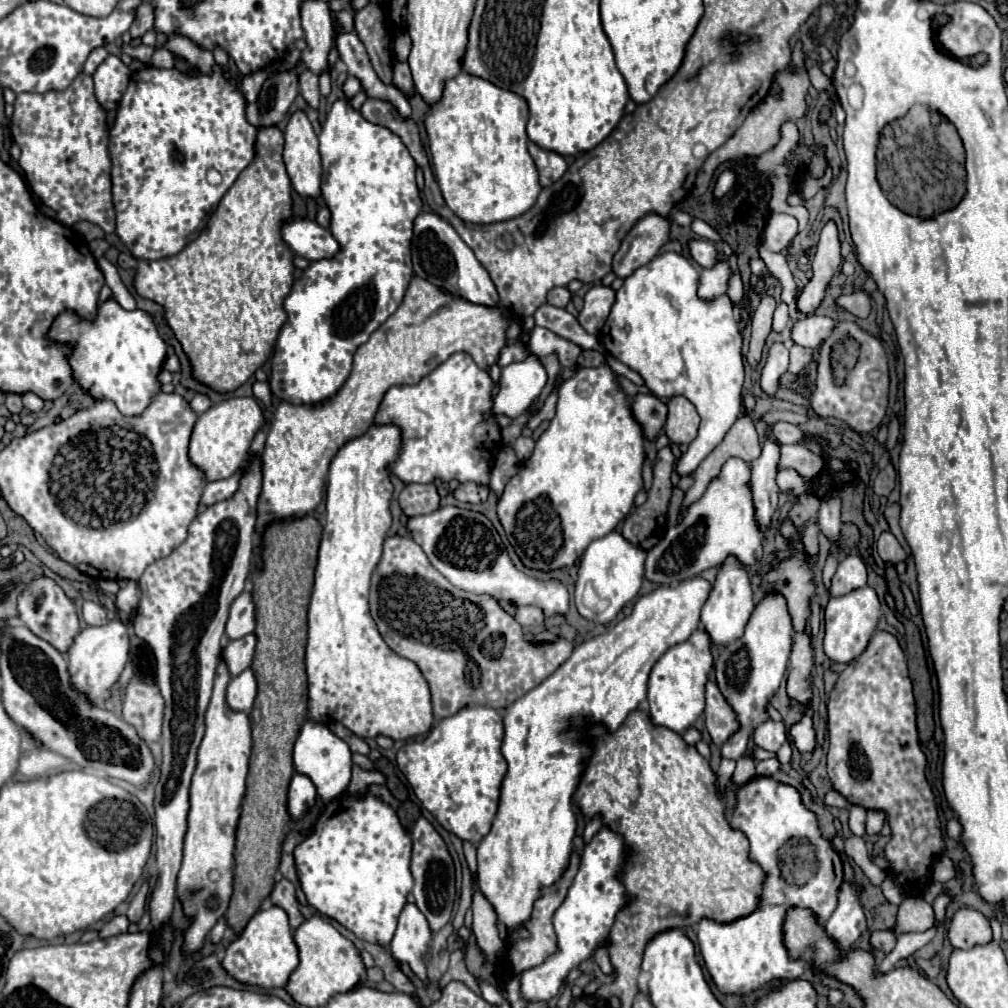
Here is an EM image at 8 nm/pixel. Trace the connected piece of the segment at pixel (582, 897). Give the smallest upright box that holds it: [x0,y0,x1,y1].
[519,827,627,1001]

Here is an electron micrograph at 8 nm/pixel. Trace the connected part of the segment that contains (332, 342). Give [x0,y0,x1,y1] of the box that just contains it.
[269,99,423,405]

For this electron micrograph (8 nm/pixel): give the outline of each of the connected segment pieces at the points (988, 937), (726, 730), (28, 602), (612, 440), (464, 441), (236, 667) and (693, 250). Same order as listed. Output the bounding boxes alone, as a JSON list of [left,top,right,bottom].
[[949,909,993,949],[705,679,741,747],[17,577,79,651],[497,367,643,573],[375,353,501,485],[223,633,255,677],[689,239,717,267]]

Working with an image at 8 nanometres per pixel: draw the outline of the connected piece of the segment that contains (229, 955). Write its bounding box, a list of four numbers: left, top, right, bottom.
[221,907,299,989]

